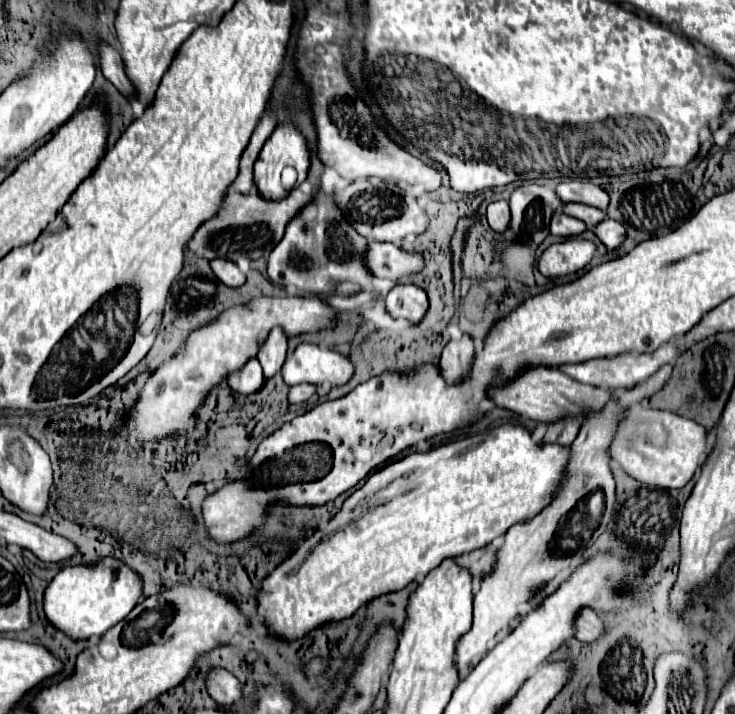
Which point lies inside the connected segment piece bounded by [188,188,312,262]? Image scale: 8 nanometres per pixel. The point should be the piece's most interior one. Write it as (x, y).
(250, 225)

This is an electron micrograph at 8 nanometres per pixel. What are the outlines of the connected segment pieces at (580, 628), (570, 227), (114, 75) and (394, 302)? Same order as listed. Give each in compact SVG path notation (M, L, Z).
M584 608L576 620L576 638L580 642L596 642L604 632L604 622L590 608Z
M562 206L554 212L552 222L550 222L550 232L552 232L554 236L570 238L570 236L580 236L584 230L586 230L586 224L582 224L580 220L564 214Z
M100 44L100 70L120 90L122 96L126 96L128 100L136 98L136 86L126 76L122 56L108 44Z
M396 284L386 296L386 310L392 318L420 322L428 310L428 296L416 284Z

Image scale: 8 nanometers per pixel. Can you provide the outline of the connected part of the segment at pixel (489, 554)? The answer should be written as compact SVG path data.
M494 540L492 544L476 550L476 552L470 552L470 554L464 554L464 556L458 556L456 562L460 562L460 566L468 566L468 570L480 578L484 576L484 572L488 568L492 568L494 560L496 560L496 548L500 548L500 542Z

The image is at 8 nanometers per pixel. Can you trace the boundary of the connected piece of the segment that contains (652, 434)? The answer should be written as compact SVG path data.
M642 406L632 408L628 424L620 428L620 436L612 442L612 460L620 462L632 478L660 488L684 488L696 470L702 468L710 452L708 428L674 412L646 410Z

